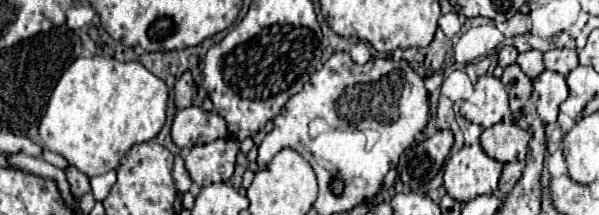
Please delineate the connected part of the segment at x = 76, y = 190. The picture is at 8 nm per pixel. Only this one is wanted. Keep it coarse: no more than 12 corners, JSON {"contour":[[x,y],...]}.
{"contour":[[69,167],[67,179],[77,199],[91,191],[89,177]]}

